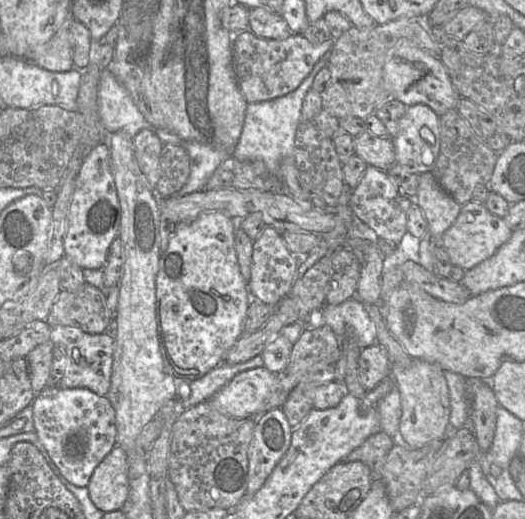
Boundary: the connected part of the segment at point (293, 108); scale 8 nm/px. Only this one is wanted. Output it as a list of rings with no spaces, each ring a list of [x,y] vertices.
[[[332,49],[328,50],[315,64],[309,75],[292,92],[271,100],[248,103],[243,130],[233,157],[238,160],[263,161],[270,173],[281,179],[280,165],[284,158],[294,157],[297,127],[301,121],[303,100],[317,73],[326,65]]]

